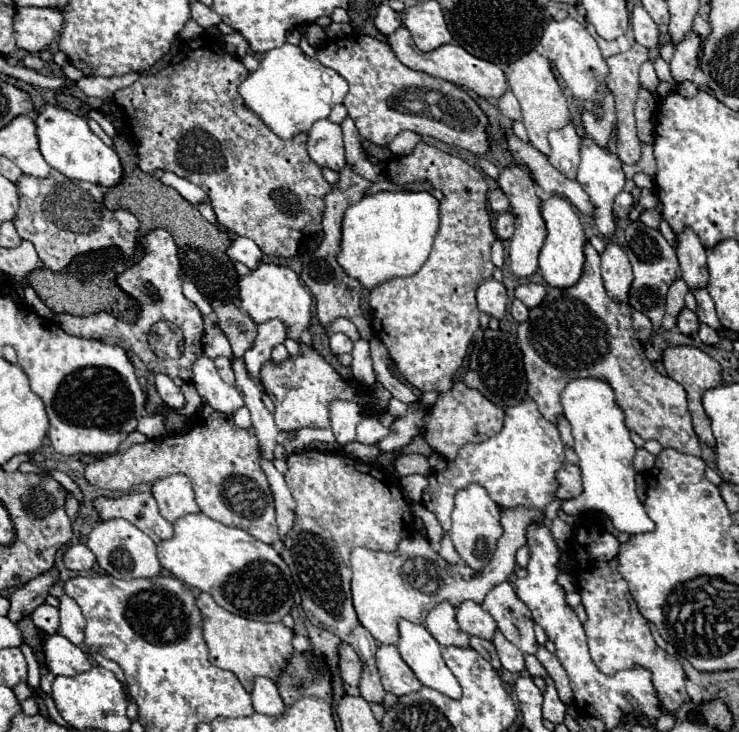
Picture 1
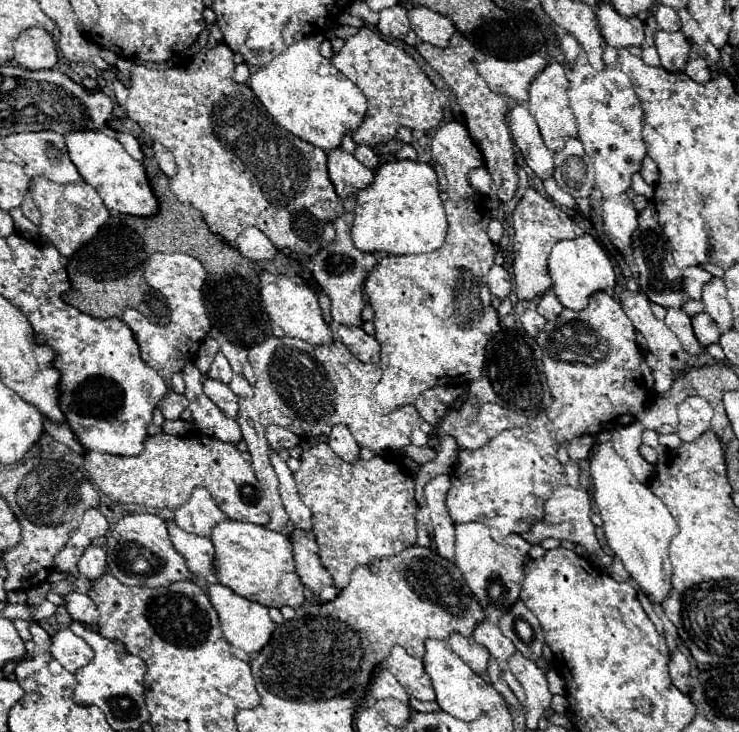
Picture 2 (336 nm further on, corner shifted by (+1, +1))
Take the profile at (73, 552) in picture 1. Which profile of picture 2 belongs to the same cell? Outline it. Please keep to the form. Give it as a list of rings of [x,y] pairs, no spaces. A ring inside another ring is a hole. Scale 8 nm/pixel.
[[[89,545],[85,549],[85,553],[79,557],[77,569],[89,579],[97,579],[105,571],[105,557],[107,557],[105,549],[101,549],[97,545]]]

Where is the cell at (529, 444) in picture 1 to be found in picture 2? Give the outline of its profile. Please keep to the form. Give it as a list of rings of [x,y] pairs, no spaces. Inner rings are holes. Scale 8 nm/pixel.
[[[545,413],[527,421],[525,427],[515,427],[495,435],[489,443],[473,451],[459,451],[455,467],[451,471],[451,489],[447,493],[447,511],[455,523],[465,521],[485,521],[491,527],[491,535],[495,539],[503,539],[509,533],[523,533],[535,521],[543,517],[543,503],[553,493],[555,487],[563,485],[565,473],[563,467],[557,463],[557,439],[553,433],[553,423],[547,419]]]

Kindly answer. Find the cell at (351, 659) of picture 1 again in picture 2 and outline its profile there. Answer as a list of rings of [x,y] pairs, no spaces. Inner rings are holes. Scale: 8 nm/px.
[[[381,669],[373,675],[371,679],[371,689],[369,689],[373,699],[385,699],[385,697],[393,697],[399,699],[403,703],[407,703],[407,693],[403,691],[403,687],[399,685],[399,681],[391,675],[389,669]]]

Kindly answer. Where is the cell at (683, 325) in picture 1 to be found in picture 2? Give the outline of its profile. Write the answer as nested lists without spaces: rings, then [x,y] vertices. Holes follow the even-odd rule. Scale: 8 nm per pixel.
[[[703,311],[703,313],[697,313],[691,317],[691,323],[693,323],[693,333],[697,337],[697,341],[705,347],[709,343],[715,343],[721,335],[719,327],[715,325],[715,321]]]

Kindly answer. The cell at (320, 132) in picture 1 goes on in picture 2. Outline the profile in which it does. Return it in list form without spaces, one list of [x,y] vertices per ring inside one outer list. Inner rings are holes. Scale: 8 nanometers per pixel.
[[[335,147],[327,153],[327,171],[341,197],[357,193],[373,179],[373,171],[359,163],[355,155],[343,147]]]

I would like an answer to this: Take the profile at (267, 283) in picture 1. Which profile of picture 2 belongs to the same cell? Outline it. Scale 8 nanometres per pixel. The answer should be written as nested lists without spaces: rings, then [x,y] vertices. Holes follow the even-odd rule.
[[[279,275],[275,283],[263,283],[261,285],[261,297],[263,297],[263,305],[265,305],[265,311],[267,311],[269,319],[275,325],[279,325],[287,335],[303,339],[303,341],[313,343],[313,345],[331,341],[329,327],[321,319],[319,297],[305,283],[301,283],[301,281],[293,279],[293,277],[287,277],[287,275]]]

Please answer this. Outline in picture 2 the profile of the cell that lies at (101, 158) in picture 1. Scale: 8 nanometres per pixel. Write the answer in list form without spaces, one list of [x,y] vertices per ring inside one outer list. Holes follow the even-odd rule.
[[[109,127],[99,129],[75,129],[65,137],[67,155],[77,167],[81,179],[95,187],[97,195],[103,199],[107,209],[131,215],[151,215],[155,211],[155,197],[145,181],[141,161],[133,159],[123,145],[115,139],[115,133]]]

